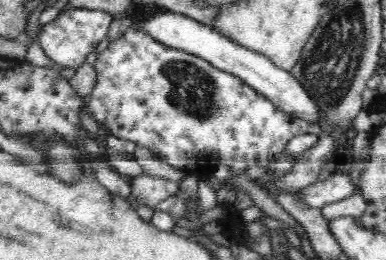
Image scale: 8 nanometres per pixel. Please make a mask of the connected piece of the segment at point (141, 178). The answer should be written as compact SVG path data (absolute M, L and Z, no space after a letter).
M147 174L138 175L128 180L131 196L153 209L162 200L175 196L179 190L179 183Z

